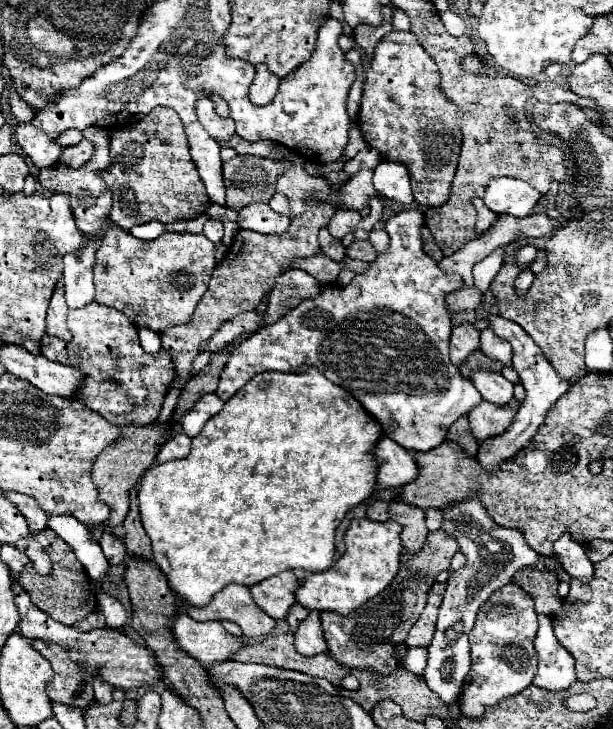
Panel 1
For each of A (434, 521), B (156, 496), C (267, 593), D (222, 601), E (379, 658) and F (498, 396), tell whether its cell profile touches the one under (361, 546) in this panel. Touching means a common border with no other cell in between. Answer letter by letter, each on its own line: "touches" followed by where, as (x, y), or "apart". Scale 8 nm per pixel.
A: apart
B: touches (323, 571)
C: touches (297, 590)
D: apart
E: touches (371, 598)
F: apart

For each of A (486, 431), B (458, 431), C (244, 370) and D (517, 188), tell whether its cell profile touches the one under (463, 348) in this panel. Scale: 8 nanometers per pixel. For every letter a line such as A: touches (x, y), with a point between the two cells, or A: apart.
A: apart
B: apart
C: touches (448, 350)
D: apart

